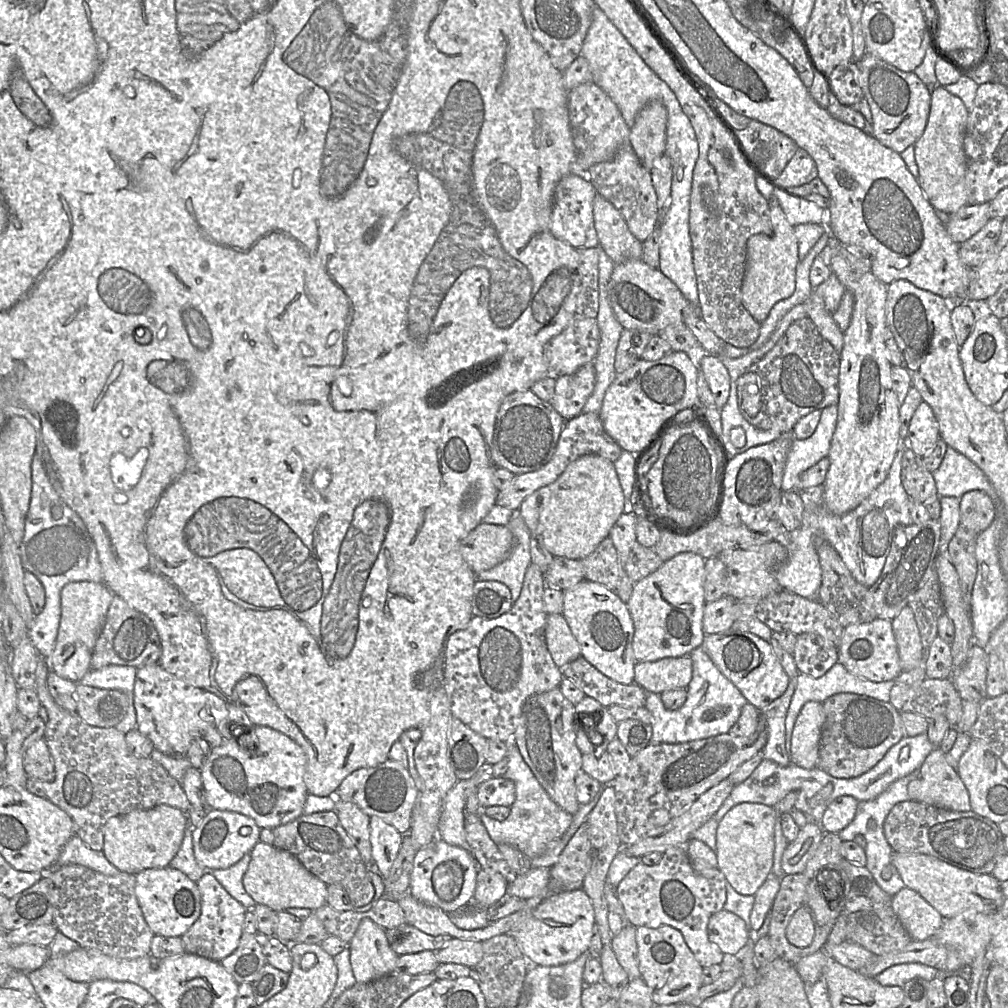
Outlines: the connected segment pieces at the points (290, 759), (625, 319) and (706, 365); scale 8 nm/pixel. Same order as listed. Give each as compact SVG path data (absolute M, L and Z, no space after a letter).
M253 725L250 736L245 737L251 754L240 759L240 745L244 736L223 738L222 743L211 749L200 768L206 805L211 809L238 812L251 817L262 828L273 828L286 824L303 813L308 794L304 774L307 756L302 747L287 735L267 726Z
M628 260L613 267L607 287L607 298L616 320L624 329L646 331L658 335L668 325L682 321L682 311L689 304L679 288L660 269L655 269L641 260Z
M708 354L700 361L700 370L715 398L715 406L722 409L730 395L730 376L721 360Z

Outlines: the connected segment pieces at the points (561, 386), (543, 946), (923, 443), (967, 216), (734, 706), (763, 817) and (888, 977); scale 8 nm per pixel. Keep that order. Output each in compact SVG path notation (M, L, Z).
M589 362L575 373L556 379L555 392L550 404L563 417L570 420L582 413L582 409L595 386L595 367Z
M580 889L552 892L531 908L531 915L510 931L530 964L558 966L575 961L588 951L596 924L591 899Z
M922 401L910 421L907 444L916 455L925 457L934 449L939 439L939 424L933 410Z
M988 202L968 204L949 215L945 227L952 240L961 244L980 231L989 219Z
M701 647L692 650L689 658L692 661L692 678L686 688L686 701L679 709L667 710L659 694L646 692L645 707L653 718L650 744L678 744L729 733L738 720L742 707L748 702L738 688L719 671Z
M743 802L731 808L719 821L716 833L718 868L734 890L755 895L770 875L774 857L774 826L778 811L760 803Z
M918 962L895 964L875 976L875 979L884 986L900 986L913 978L920 977L927 981L940 976L938 969Z

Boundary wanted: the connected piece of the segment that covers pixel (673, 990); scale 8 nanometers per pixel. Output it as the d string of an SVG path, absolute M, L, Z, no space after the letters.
M669 925L636 928L641 978L651 991L655 1005L687 1003L702 984L703 967L695 958L681 932Z

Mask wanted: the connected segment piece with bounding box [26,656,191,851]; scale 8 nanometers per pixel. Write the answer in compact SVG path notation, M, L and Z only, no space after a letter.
M39 656L35 672L35 691L41 705L45 707L48 713L44 739L53 759L55 778L49 782L28 778L26 789L36 796L49 800L65 811L75 825L75 834L95 851L103 851L104 827L111 817L126 814L132 810L151 809L162 804L188 812L191 803L181 784L151 757L138 758L134 756L127 746L125 734L118 731L116 727L91 726L77 712L67 711L55 703L47 688L49 671L49 660Z

